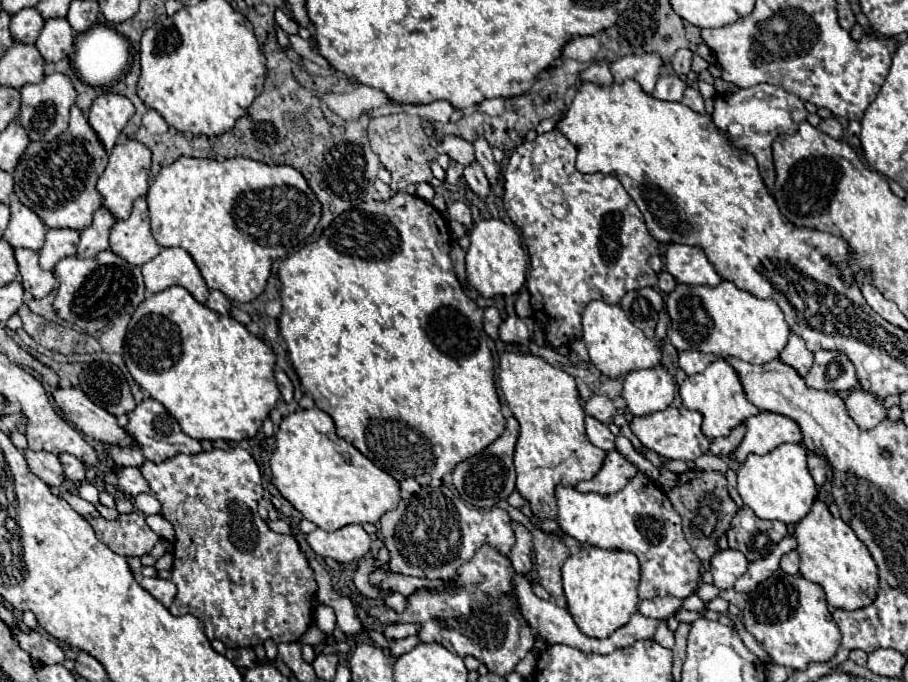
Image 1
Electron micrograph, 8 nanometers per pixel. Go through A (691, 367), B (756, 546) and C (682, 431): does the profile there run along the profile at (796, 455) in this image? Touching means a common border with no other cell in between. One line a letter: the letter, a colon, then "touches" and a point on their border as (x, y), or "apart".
A: apart
B: touches (766, 520)
C: apart

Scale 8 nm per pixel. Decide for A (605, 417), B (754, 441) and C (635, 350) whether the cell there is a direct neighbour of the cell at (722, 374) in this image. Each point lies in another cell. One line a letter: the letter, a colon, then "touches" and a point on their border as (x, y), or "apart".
A: apart
B: touches (751, 416)
C: apart

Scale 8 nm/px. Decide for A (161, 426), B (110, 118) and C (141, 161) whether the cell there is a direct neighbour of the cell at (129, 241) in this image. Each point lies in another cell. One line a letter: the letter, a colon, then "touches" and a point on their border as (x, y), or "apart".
A: apart
B: apart
C: touches (131, 209)

